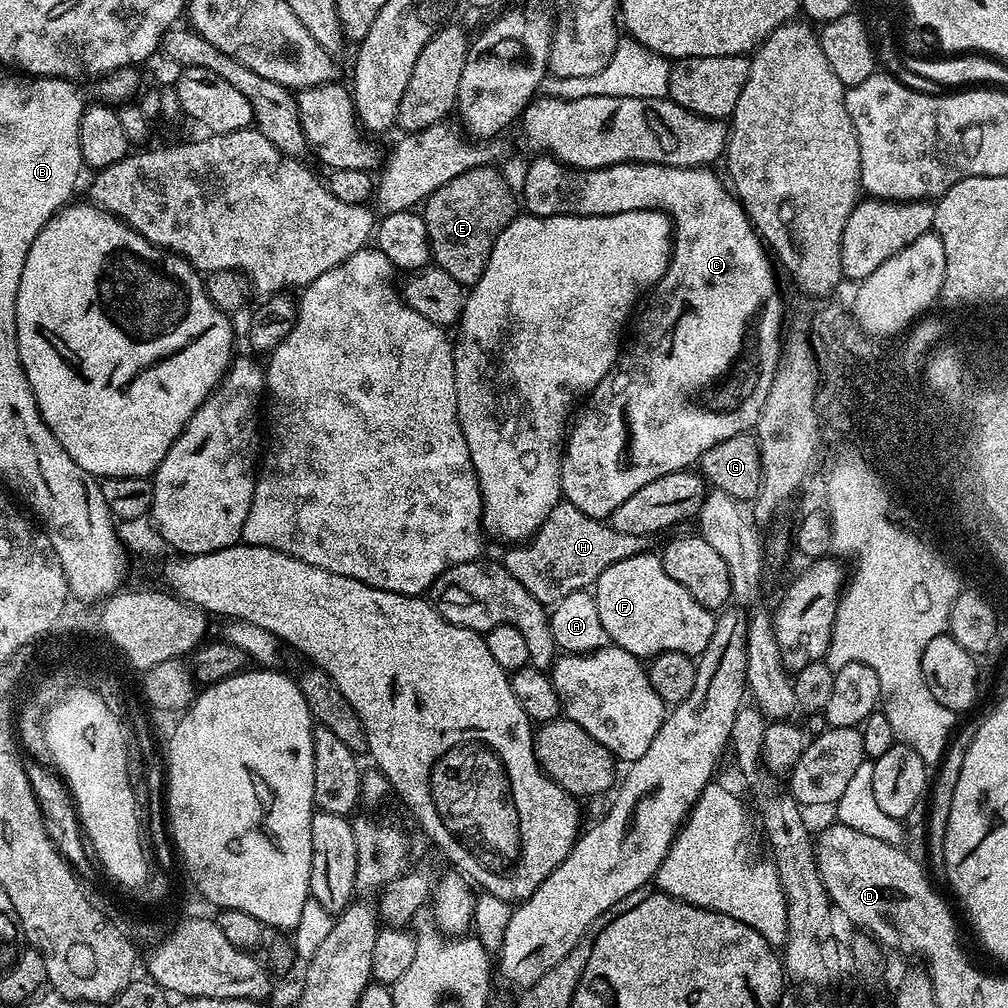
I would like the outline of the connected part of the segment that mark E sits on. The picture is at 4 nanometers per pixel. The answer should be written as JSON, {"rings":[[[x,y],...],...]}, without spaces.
{"rings":[[[499,167],[468,168],[458,178],[450,178],[441,188],[436,188],[422,204],[422,215],[426,222],[426,230],[432,247],[432,260],[435,267],[446,270],[450,278],[458,283],[471,286],[482,278],[482,270],[486,270],[486,262],[490,258],[490,250],[502,234],[502,230],[518,215],[518,196],[512,193],[513,185],[505,180]]]}

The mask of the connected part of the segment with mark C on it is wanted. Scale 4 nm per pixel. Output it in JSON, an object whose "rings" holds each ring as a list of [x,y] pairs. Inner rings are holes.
{"rings":[[[551,154],[537,155],[536,161],[528,164],[528,173],[522,182],[522,204],[533,216],[609,216],[622,214],[630,210],[643,208],[657,212],[667,212],[674,229],[675,250],[668,261],[668,268],[664,277],[652,288],[646,296],[646,306],[639,309],[636,320],[636,333],[632,341],[623,345],[616,365],[608,371],[606,378],[598,382],[596,389],[587,397],[588,405],[579,412],[566,436],[564,459],[560,462],[560,490],[567,503],[578,506],[582,514],[595,520],[607,521],[630,494],[642,490],[646,482],[654,482],[654,478],[662,478],[671,472],[683,472],[691,469],[699,461],[710,446],[722,442],[726,438],[734,438],[738,434],[755,429],[756,421],[760,419],[766,398],[770,394],[770,386],[774,382],[776,365],[780,362],[782,351],[782,336],[780,340],[780,323],[784,320],[784,300],[780,297],[780,288],[776,285],[776,276],[772,273],[773,261],[770,259],[769,249],[766,247],[761,235],[757,232],[752,221],[744,213],[744,206],[736,199],[733,189],[727,183],[720,181],[720,176],[708,166],[695,168],[675,168],[669,164],[642,164],[639,162],[625,162],[623,164],[610,164],[605,168],[569,168],[561,164]]]}

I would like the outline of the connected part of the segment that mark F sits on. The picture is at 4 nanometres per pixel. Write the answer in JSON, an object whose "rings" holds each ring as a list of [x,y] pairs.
{"rings":[[[651,551],[634,554],[634,558],[622,558],[622,562],[614,562],[614,566],[602,570],[594,585],[594,595],[598,602],[598,615],[602,617],[602,630],[606,630],[609,641],[615,647],[630,654],[651,658],[663,652],[681,652],[696,658],[706,650],[706,646],[710,646],[717,621],[713,609],[702,606],[702,602],[698,602],[686,586],[674,582],[674,578],[666,574],[659,555]]]}

